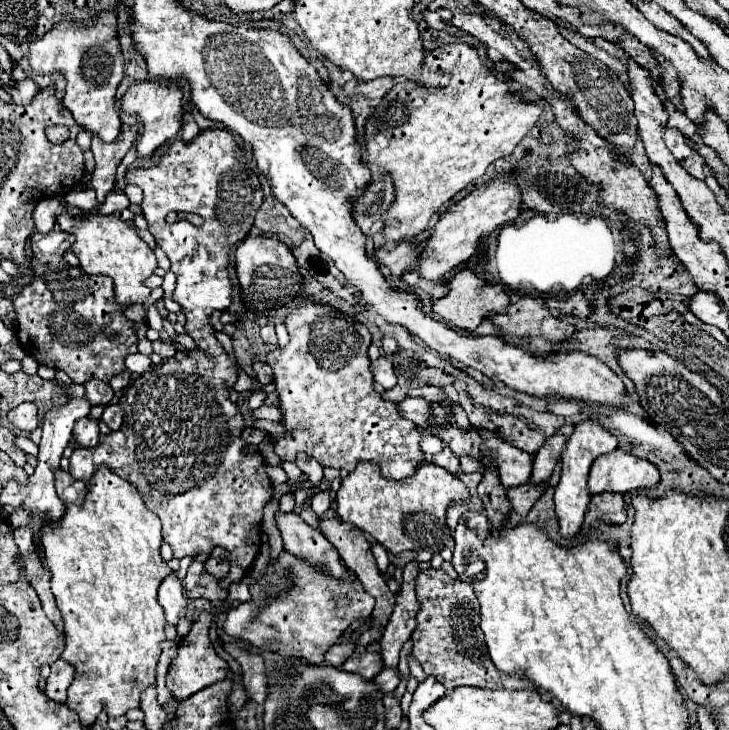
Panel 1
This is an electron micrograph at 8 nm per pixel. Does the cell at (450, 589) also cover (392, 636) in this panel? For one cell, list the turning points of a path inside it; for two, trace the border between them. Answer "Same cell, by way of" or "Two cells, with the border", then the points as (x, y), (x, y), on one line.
Two cells, with the border (410, 639), (412, 632), (415, 628), (415, 613), (418, 613), (419, 610), (419, 602), (416, 598), (415, 591), (415, 577), (418, 575), (419, 570)

